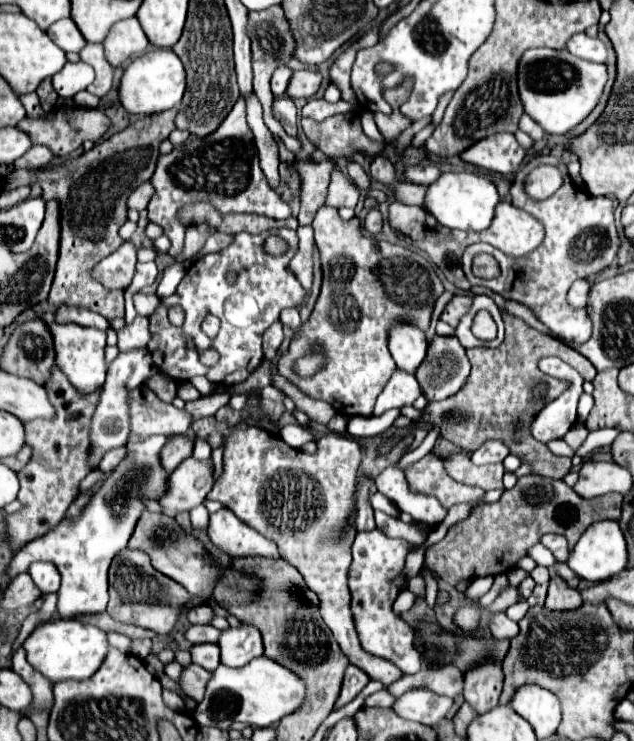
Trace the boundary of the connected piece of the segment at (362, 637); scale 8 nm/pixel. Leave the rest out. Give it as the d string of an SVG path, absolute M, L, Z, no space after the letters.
M379 530L359 532L353 542L353 562L349 568L351 612L361 646L385 660L391 660L403 674L415 674L421 670L421 654L413 648L413 628L393 612L393 602L401 592L395 586L395 578L401 574L407 556L407 542L389 538Z

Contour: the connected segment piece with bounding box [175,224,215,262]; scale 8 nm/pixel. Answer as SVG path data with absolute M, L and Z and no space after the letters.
M193 224L187 230L187 238L185 238L185 246L183 250L175 256L177 262L189 260L193 254L197 254L201 250L201 246L205 244L205 240L215 232L215 228L211 224Z

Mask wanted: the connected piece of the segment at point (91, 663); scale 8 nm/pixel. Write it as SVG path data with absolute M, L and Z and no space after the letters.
M51 620L37 626L23 642L27 662L39 670L51 682L59 680L87 680L103 664L109 642L107 634L97 626L83 624L79 620Z

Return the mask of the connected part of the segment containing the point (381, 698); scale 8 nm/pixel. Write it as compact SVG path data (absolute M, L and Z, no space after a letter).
M379 690L365 698L365 706L387 706L389 708L389 706L393 706L393 702L395 702L395 698L385 690Z

